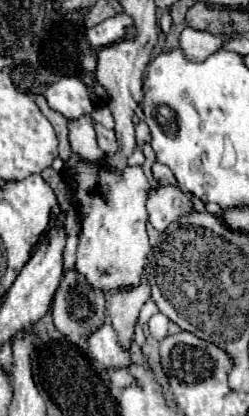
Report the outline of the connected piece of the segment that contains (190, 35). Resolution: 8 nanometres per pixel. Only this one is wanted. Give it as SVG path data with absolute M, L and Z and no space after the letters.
M186 27L178 37L178 45L186 55L186 59L196 63L216 53L224 41L226 37L222 35L206 35L206 31L194 31L192 27Z

